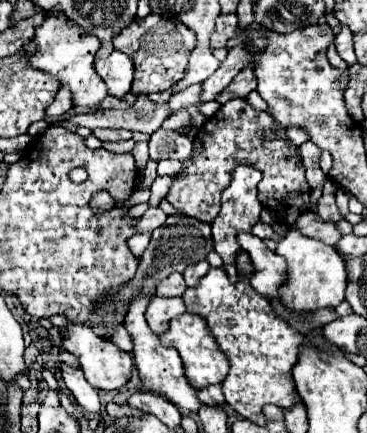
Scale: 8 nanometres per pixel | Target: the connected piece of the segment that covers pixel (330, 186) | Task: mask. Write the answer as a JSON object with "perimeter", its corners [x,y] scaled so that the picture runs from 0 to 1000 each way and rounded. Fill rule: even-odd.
{"perimeter":[[[891,413],[886,432],[880,432],[880,455],[864,469],[864,492],[875,497],[875,506],[918,515],[918,510],[929,510],[940,501],[935,501],[935,492],[913,473],[913,446],[918,446],[918,427],[902,413]]]}

